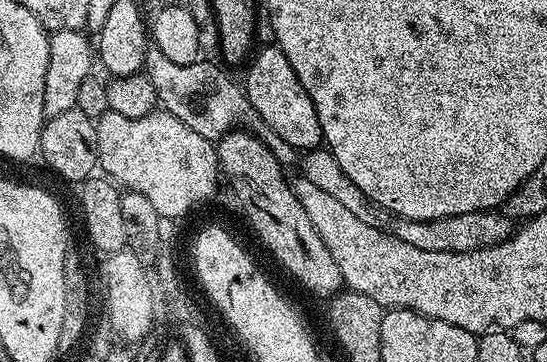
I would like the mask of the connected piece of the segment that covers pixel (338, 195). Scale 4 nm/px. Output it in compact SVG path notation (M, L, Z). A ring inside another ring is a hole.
M326 147L304 152L301 157L302 169L302 180L314 183L316 187L321 187L321 191L333 195L333 199L353 211L357 219L362 219L364 223L369 223L369 227L377 227L377 231L385 231L393 235L393 239L401 239L401 243L409 243L409 247L417 247L420 251L477 251L509 239L513 232L512 218L502 211L469 211L465 215L449 215L445 219L418 221L398 217L388 209L376 208L361 191L361 187L357 187L357 183L353 183L353 179L349 179L349 175L345 175L341 167L337 167L337 159L333 159L331 150Z

